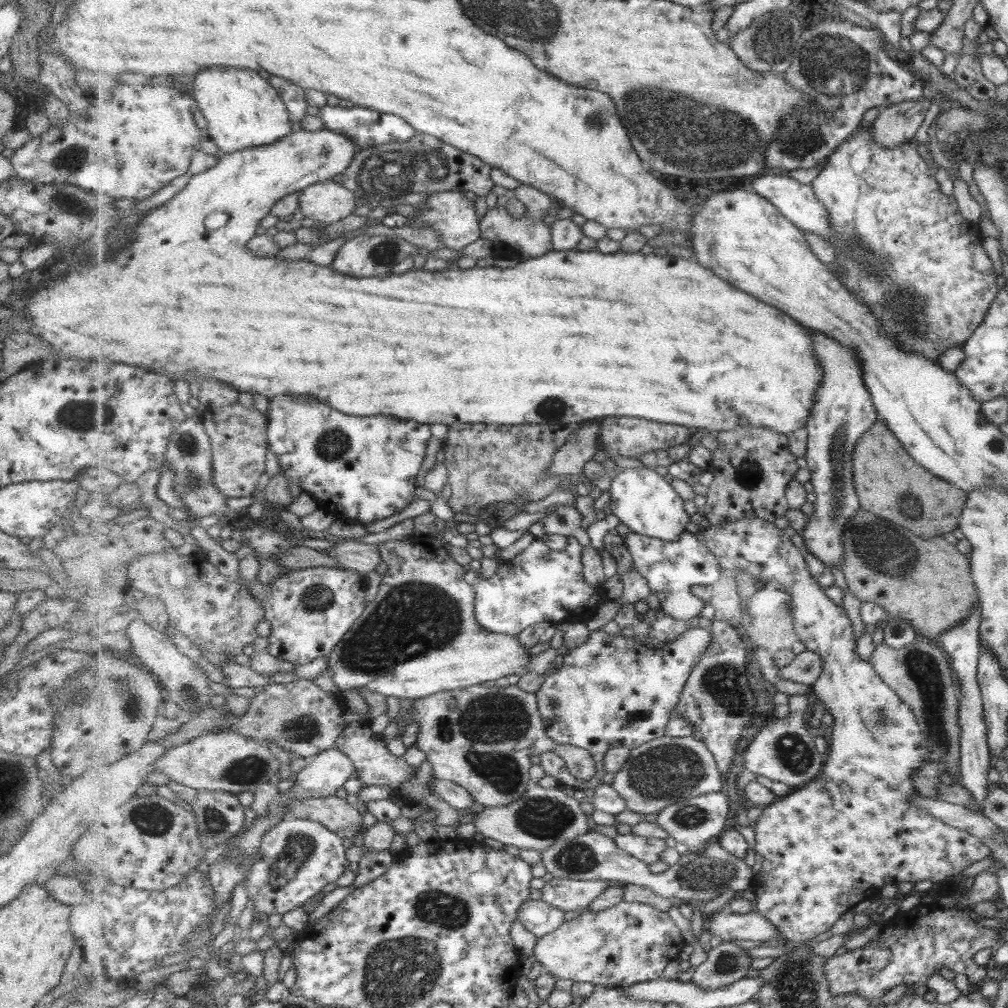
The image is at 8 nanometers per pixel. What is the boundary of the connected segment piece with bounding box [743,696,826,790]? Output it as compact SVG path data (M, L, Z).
M796 696L790 700L792 714L777 721L767 719L765 726L761 726L761 732L746 747L743 758L747 770L755 775L783 782L792 790L803 788L811 781L820 778L824 770L826 755L819 754L813 741L816 732L808 727L807 715L803 714L807 706L812 704L812 699L808 696Z

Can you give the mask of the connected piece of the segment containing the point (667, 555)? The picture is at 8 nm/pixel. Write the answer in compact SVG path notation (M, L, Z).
M685 530L677 543L671 543L630 531L629 534L625 536L625 542L632 555L634 566L637 570L640 570L641 574L649 581L652 593L658 597L661 611L669 615L669 617L688 620L696 618L701 614L701 610L703 610L707 602L704 602L701 598L697 598L696 594L693 594L692 586L696 584L709 586L713 584L713 582L717 582L723 574L722 566L719 560L717 560L716 555L713 554L712 551L709 551L705 543L701 543L698 536Z

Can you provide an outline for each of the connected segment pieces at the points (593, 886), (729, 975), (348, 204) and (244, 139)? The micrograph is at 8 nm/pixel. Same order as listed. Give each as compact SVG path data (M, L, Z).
M552 878L541 888L541 898L565 912L573 912L581 908L587 911L587 906L592 906L611 884L614 882Z
M732 941L722 942L708 952L708 958L701 964L692 977L699 990L719 990L741 981L751 972L753 958L749 952Z
M339 180L319 181L302 190L300 212L328 226L353 214L355 197L356 194Z
M213 66L195 76L191 87L195 104L208 123L208 132L221 152L273 145L291 135L288 107L276 87L259 72L247 68Z

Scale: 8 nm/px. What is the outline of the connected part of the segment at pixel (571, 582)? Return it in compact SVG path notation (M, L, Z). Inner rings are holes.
M573 536L566 540L563 551L556 552L547 548L543 539L536 539L515 559L503 562L489 578L483 578L479 570L466 572L469 584L476 590L477 622L485 630L517 636L531 624L561 625L561 620L587 616L585 602L589 602L590 584L584 577L583 547Z

